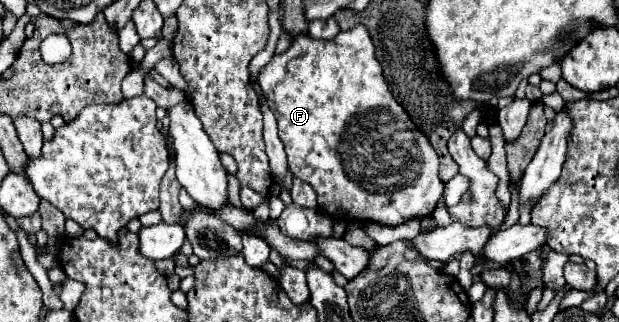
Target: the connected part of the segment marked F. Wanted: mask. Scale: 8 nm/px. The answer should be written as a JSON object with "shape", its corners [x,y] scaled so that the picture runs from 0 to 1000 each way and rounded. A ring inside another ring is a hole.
{"shape":[[[585,75],[549,99],[536,124],[507,124],[498,106],[478,118],[459,168],[443,174],[420,217],[417,261],[449,373],[465,522],[475,553],[507,584],[523,658],[543,677],[646,702],[662,677],[685,677],[704,646],[717,590],[708,553],[708,478],[637,311],[604,174],[604,137]]]}

